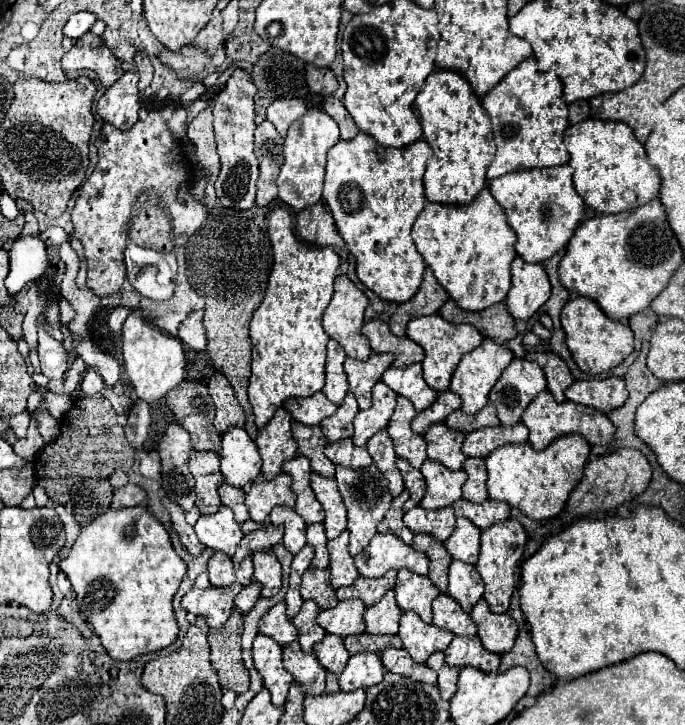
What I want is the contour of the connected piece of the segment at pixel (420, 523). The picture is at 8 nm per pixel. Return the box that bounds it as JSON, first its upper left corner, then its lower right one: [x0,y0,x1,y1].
[404,506,456,542]

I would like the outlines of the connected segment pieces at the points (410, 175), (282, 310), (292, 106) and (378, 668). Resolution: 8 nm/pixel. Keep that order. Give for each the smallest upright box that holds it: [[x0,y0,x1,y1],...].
[[322,132,432,302],[248,208,340,428],[268,98,306,136],[338,652,386,692]]

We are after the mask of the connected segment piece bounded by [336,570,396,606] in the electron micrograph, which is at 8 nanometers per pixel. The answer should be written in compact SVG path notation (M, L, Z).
M390 570L382 578L364 578L364 576L358 576L352 586L336 590L336 598L338 600L360 598L366 606L374 606L394 586L394 580L396 580L396 572L394 570Z

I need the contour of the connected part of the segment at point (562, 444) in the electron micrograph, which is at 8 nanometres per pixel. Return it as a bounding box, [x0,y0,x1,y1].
[486,434,590,520]

